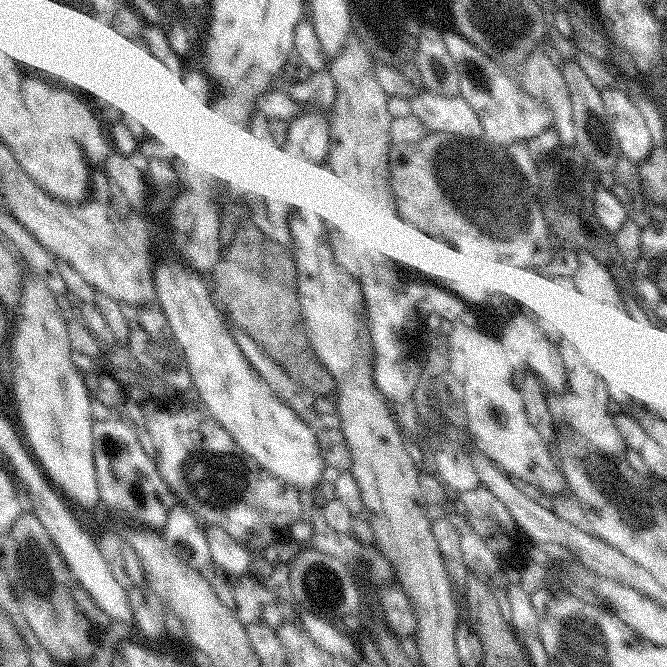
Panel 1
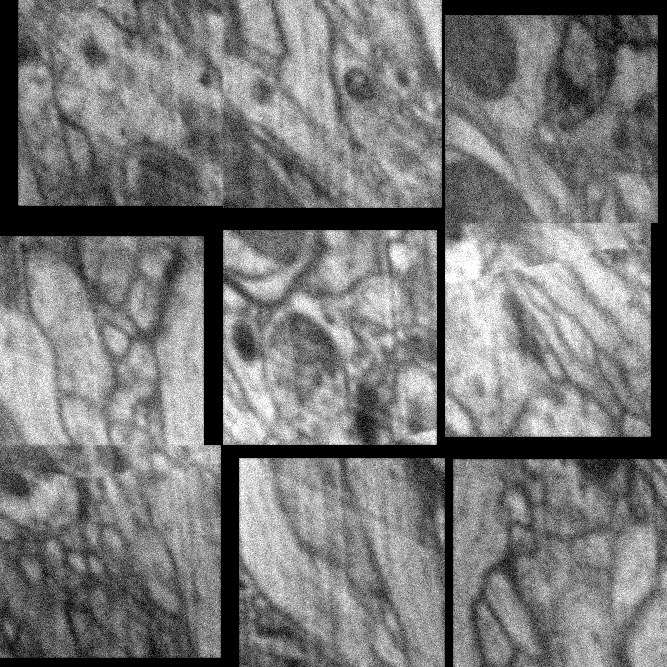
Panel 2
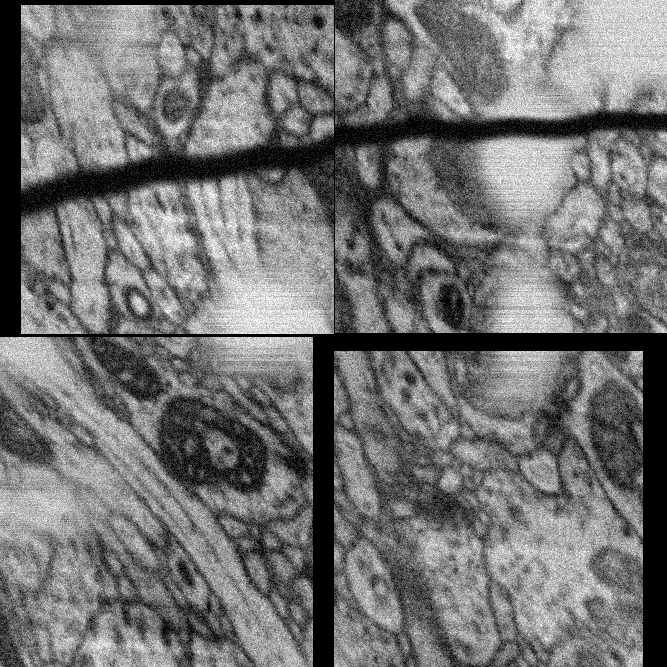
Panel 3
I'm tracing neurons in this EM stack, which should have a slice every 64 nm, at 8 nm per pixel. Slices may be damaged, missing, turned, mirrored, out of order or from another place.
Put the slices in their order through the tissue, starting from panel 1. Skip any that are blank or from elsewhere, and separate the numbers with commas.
1, 2, 3

